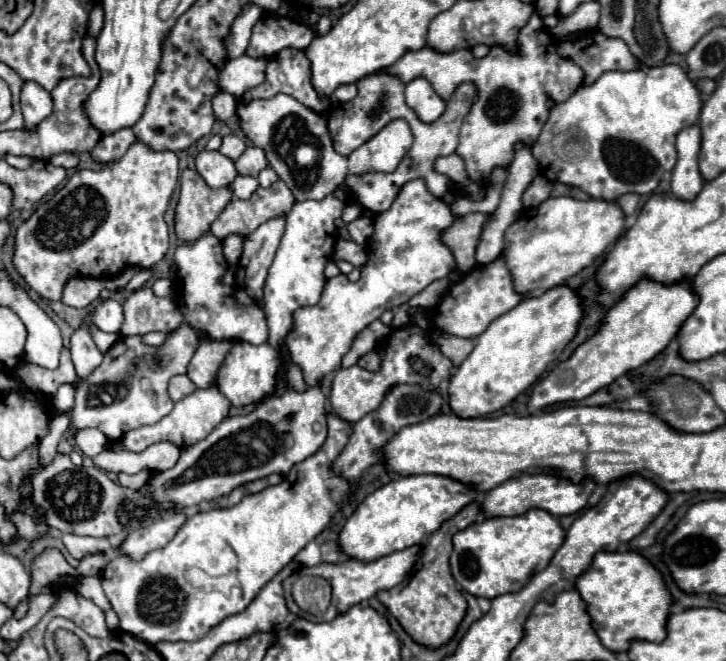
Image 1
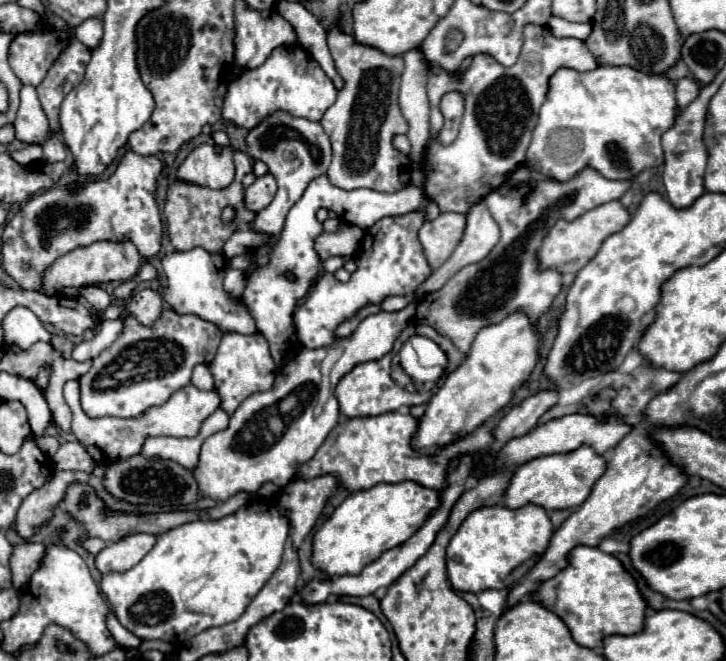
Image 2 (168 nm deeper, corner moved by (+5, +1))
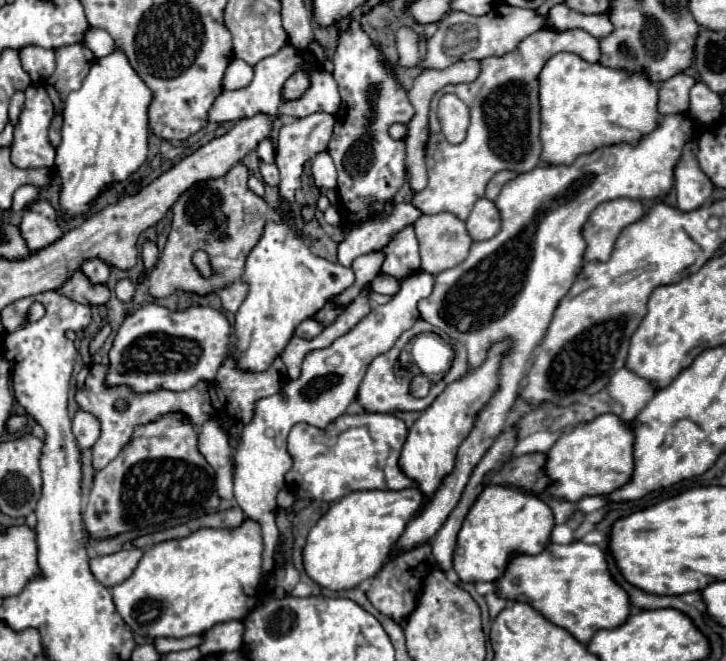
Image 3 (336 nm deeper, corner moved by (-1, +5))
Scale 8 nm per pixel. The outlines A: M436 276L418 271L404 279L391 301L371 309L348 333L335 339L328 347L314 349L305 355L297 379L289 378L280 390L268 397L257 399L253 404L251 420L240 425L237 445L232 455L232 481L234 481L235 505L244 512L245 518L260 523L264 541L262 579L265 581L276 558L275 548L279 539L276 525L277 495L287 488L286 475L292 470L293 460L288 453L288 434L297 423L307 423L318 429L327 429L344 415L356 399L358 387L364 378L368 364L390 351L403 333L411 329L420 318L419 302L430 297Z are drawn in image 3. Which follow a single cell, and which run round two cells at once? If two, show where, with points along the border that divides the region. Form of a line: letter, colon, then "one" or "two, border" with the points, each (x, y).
A: one

